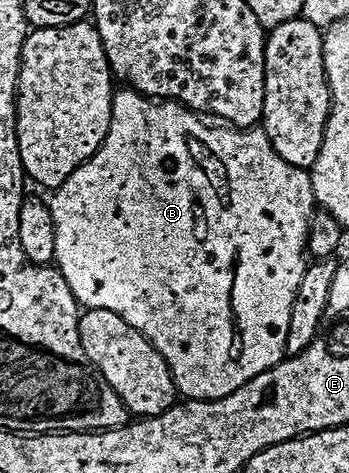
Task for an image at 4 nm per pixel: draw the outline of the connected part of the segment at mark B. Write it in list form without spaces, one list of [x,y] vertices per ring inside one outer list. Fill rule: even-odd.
[[[121,90],[114,91],[113,109],[111,110],[111,118],[109,119],[109,133],[105,135],[105,140],[97,147],[97,153],[95,153],[90,160],[79,165],[78,168],[64,180],[63,183],[55,189],[52,195],[50,195],[53,197],[48,197],[47,203],[51,210],[51,218],[55,222],[55,264],[63,274],[63,278],[67,282],[71,294],[77,299],[78,305],[80,305],[82,309],[98,308],[99,310],[111,310],[115,314],[119,314],[123,318],[123,322],[135,326],[135,330],[139,330],[152,342],[155,346],[155,350],[159,350],[159,354],[163,354],[163,358],[169,367],[169,372],[173,375],[173,384],[177,387],[177,391],[182,397],[191,400],[218,400],[227,394],[231,394],[235,390],[239,390],[239,386],[251,382],[251,378],[263,374],[268,368],[274,368],[285,356],[287,330],[291,322],[291,302],[295,298],[297,287],[307,267],[307,235],[311,217],[315,212],[311,178],[306,169],[291,166],[291,162],[283,162],[283,158],[279,158],[279,154],[275,154],[275,150],[271,146],[267,134],[260,127],[254,126],[248,130],[238,130],[232,126],[217,126],[221,128],[212,128],[211,125],[204,124],[204,122],[209,122],[202,119],[198,113],[176,101],[161,100],[158,102],[156,99],[142,96],[140,92],[134,92],[132,90],[124,91],[125,92],[121,92]]]

